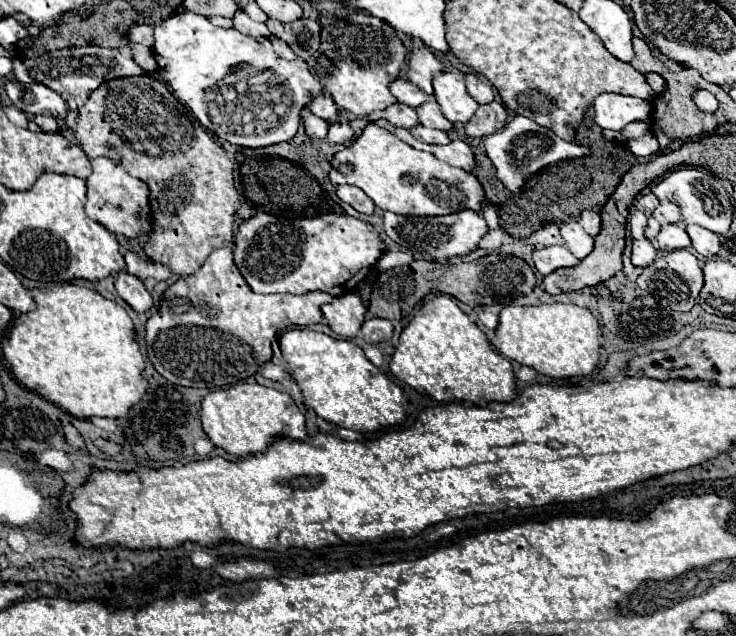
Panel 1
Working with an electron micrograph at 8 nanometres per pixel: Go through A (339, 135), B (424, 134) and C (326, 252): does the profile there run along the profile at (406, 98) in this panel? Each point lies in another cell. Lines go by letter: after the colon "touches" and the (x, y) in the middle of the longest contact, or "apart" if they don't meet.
A: apart
B: apart
C: apart

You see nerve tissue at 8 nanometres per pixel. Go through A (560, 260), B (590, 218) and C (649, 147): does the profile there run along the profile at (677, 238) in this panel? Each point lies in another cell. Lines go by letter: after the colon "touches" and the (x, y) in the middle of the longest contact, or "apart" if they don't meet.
A: apart
B: apart
C: apart

